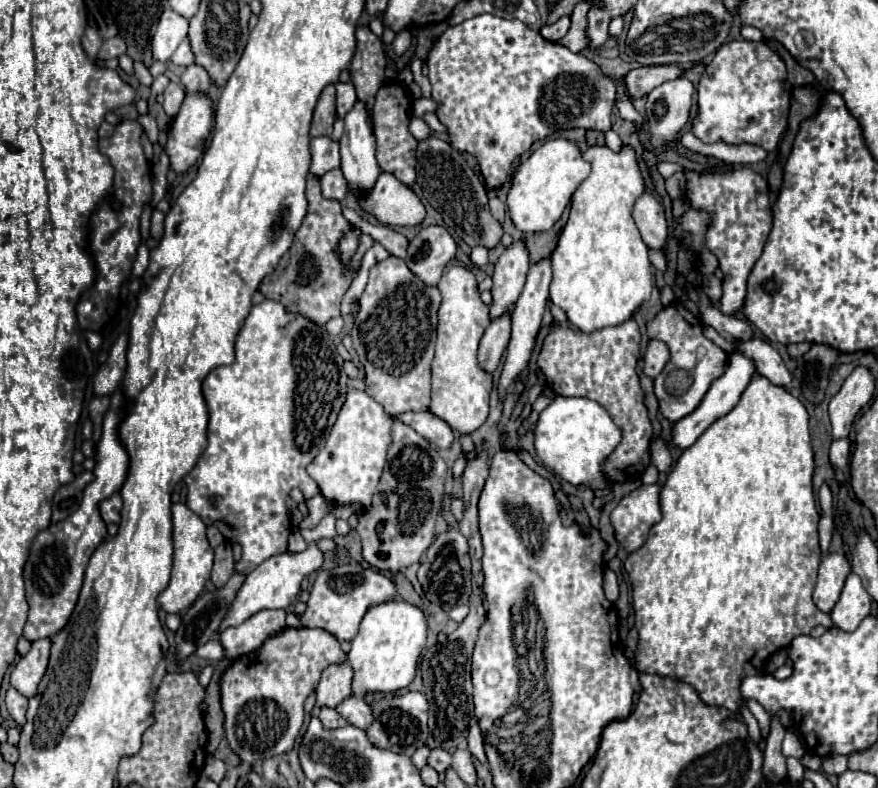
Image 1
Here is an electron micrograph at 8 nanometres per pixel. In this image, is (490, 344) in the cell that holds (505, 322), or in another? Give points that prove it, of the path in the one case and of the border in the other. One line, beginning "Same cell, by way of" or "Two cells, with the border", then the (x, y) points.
Same cell, by way of (495, 330)

